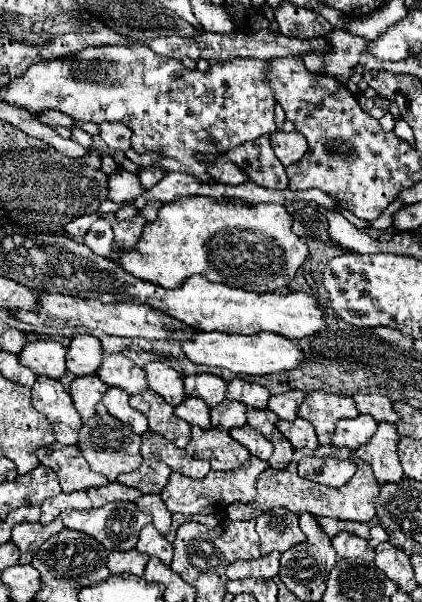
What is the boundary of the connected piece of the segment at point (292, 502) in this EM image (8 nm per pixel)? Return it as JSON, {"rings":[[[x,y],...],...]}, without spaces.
{"rings":[[[353,460],[357,466],[357,472],[353,474],[353,478],[341,486],[341,488],[329,488],[329,486],[321,486],[315,482],[309,482],[305,478],[301,478],[297,474],[297,464],[291,462],[287,468],[283,470],[273,470],[269,468],[269,472],[263,472],[263,476],[259,476],[259,500],[255,500],[255,504],[229,504],[223,514],[229,520],[251,520],[257,518],[259,514],[273,510],[273,508],[287,508],[293,514],[303,514],[309,512],[313,516],[329,516],[329,518],[337,518],[337,520],[357,520],[357,522],[369,522],[375,516],[375,502],[379,496],[379,482],[375,480],[371,468],[367,468],[363,464],[363,460]]]}

